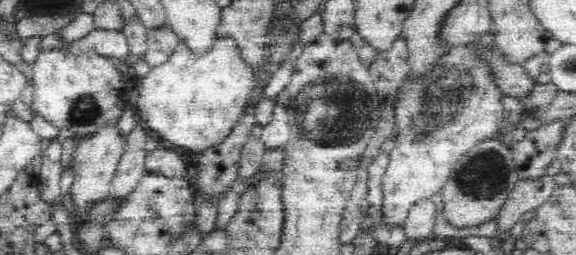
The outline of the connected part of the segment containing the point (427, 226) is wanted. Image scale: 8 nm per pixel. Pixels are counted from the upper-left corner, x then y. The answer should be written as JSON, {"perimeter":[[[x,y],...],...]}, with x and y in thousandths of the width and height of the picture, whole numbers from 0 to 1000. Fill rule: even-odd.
{"perimeter":[[[736,780],[719,800],[701,878],[703,933],[743,937],[753,902],[755,839],[757,804],[748,780]]]}

